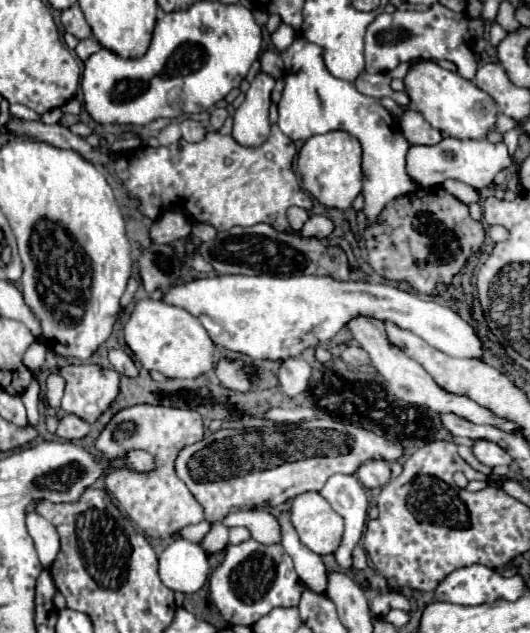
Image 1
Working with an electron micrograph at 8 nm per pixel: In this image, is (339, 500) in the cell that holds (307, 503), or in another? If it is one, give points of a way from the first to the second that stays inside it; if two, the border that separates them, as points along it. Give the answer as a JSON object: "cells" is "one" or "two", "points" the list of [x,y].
{"cells":"two","points":[[318,492],[340,514],[345,522],[343,538],[340,547],[334,552],[334,555]]}

